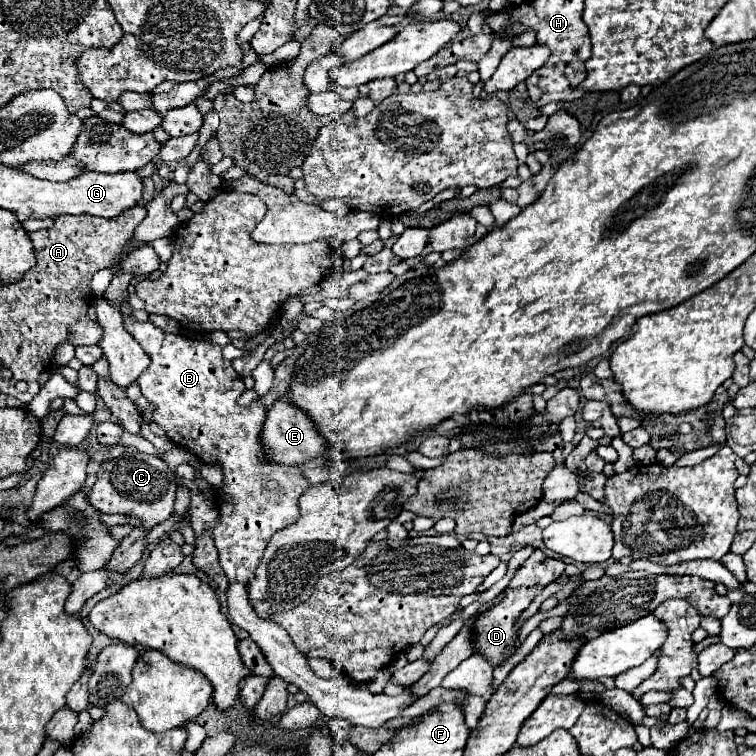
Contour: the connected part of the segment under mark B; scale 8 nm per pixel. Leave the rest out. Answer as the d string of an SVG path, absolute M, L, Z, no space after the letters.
M129 299L121 303L121 315L125 329L151 357L149 369L137 383L147 401L157 405L153 421L163 427L175 445L189 449L203 463L219 465L225 473L225 485L219 489L217 501L221 519L213 531L213 541L229 583L239 581L247 585L255 577L255 567L273 533L297 521L299 495L311 483L297 467L269 465L265 461L259 433L267 411L261 401L253 401L247 407L237 403L245 385L231 361L223 359L217 343L193 341L165 333L151 321L137 321Z

